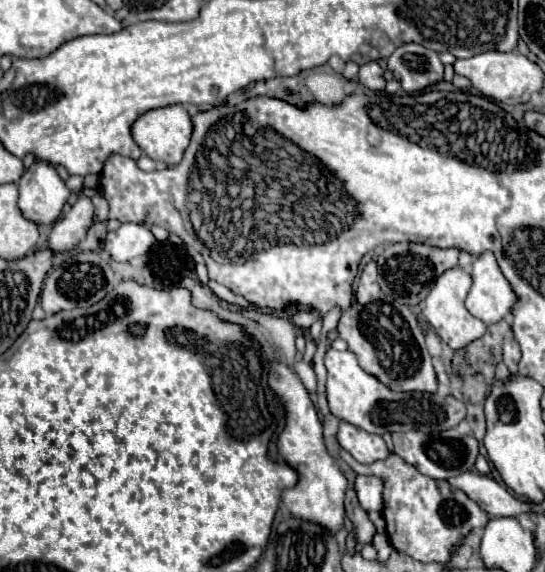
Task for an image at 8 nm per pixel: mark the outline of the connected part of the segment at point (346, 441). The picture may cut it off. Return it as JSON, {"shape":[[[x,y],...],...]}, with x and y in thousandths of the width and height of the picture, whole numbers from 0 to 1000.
{"shape":[[[633,736],[622,743],[618,771],[633,788],[640,788],[648,795],[651,806],[670,809],[670,813],[703,806],[706,799],[714,799],[714,785],[699,760],[681,760]]]}

